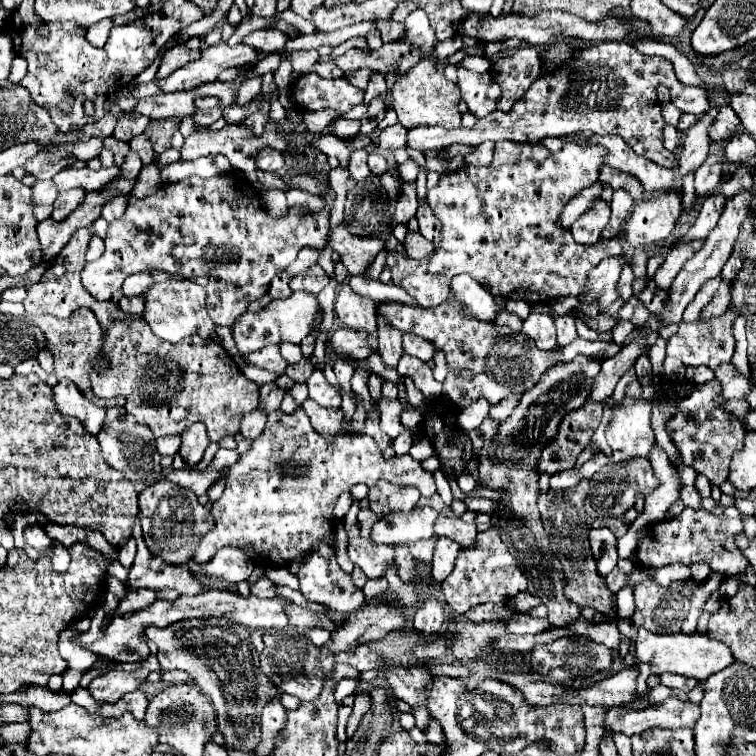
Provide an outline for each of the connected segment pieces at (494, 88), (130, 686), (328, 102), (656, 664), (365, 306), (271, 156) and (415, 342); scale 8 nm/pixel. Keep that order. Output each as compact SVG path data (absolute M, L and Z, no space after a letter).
M458 66L458 86L460 86L462 100L468 104L468 110L474 116L484 118L486 114L496 110L500 90L490 72L480 74L464 66Z
M114 668L114 670L104 672L96 680L92 680L88 690L100 702L114 702L122 694L140 688L140 684L148 678L148 674L150 674L148 668L138 668L134 672L126 672L122 668Z
M316 72L296 78L292 84L292 94L298 108L312 110L312 112L322 108L332 108L344 114L352 106L364 100L364 92L352 86L348 80L344 78L326 80L320 78Z
M640 628L636 642L634 642L634 650L636 650L636 658L640 662L650 664L652 674L672 672L672 674L696 678L702 682L708 676L720 672L722 668L726 668L728 664L734 662L734 656L730 654L730 650L726 650L726 646L722 646L722 642L710 640L708 634L692 634L692 636L682 634L682 632L680 634L654 634L654 632Z
M342 284L338 298L336 298L334 312L344 322L346 328L356 330L356 332L366 332L368 346L374 352L378 350L378 338L374 334L374 330L376 330L376 302L372 298L360 296L348 284Z
M260 148L254 160L260 170L268 170L268 172L276 172L284 166L284 154L276 148Z
M406 332L402 340L404 340L404 352L408 352L410 356L420 358L422 362L432 360L434 344L430 340L426 340L426 338L418 336L418 334L412 334L412 332Z

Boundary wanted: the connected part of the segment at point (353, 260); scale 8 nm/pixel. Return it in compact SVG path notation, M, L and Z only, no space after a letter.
M344 224L332 230L330 246L340 256L340 262L348 268L348 272L364 274L366 268L374 262L374 258L386 250L386 242L382 238L362 238L354 236L346 230Z

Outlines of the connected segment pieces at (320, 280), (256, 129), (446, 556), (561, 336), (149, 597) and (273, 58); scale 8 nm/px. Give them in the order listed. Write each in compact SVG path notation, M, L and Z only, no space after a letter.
M314 264L306 272L294 276L289 285L292 290L303 290L317 295L328 282L330 282L330 278L324 272L324 268Z
M254 112L254 114L250 114L250 116L242 122L242 126L252 128L252 132L254 132L256 136L260 136L260 134L264 132L264 126L266 126L268 120L270 120L268 114L264 114L264 112Z
M438 536L436 538L436 546L434 546L434 562L432 562L432 578L434 582L442 582L450 576L450 572L454 570L454 560L458 556L460 546L446 538L446 536Z
M572 316L556 318L554 324L556 324L556 330L558 330L558 344L560 344L560 346L566 346L566 344L570 344L574 338L578 338L578 332L576 332L576 326L574 326Z
M152 589L136 590L128 594L120 604L120 608L116 616L112 618L112 622L117 617L122 617L125 613L146 607L146 602L153 603L157 599L156 592Z
M268 55L257 63L256 67L249 72L248 76L250 79L252 79L256 76L263 75L266 73L274 74L274 72L276 72L276 70L278 69L279 62L279 55Z

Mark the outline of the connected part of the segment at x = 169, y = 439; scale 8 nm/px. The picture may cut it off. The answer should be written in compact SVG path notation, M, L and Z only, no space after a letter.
M180 435L162 436L156 440L156 448L160 456L174 456L180 446Z

